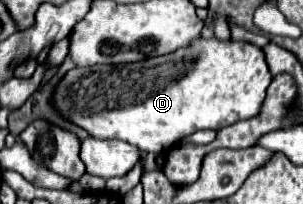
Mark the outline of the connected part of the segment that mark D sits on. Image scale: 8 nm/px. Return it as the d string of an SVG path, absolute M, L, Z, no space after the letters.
M199 38L187 48L179 48L165 56L155 56L143 62L117 66L75 66L55 86L51 104L67 122L83 128L93 138L121 138L133 142L141 152L163 154L175 142L195 130L221 130L239 120L259 114L265 90L271 84L271 74L261 48L249 42L221 42L217 38Z

